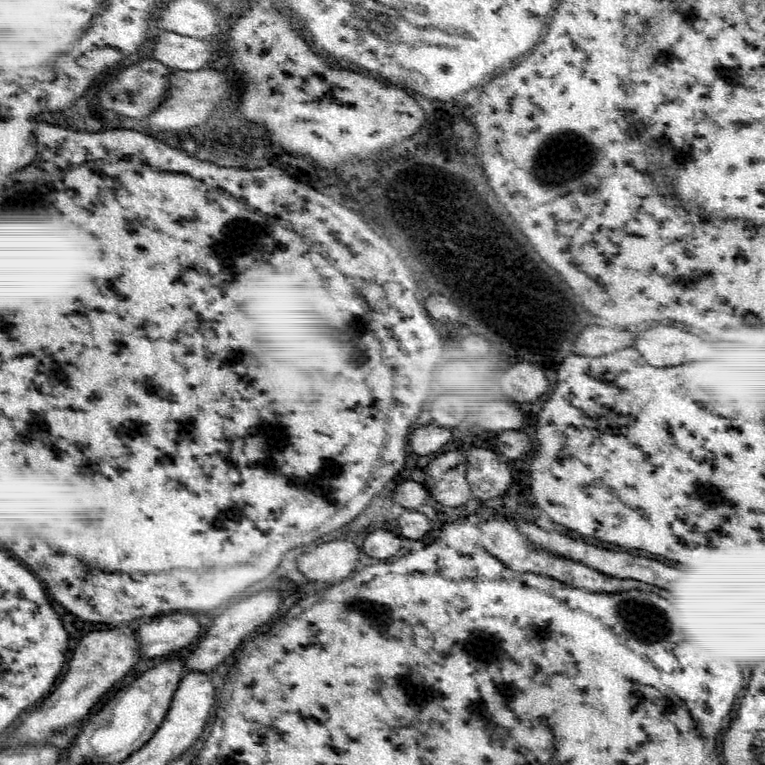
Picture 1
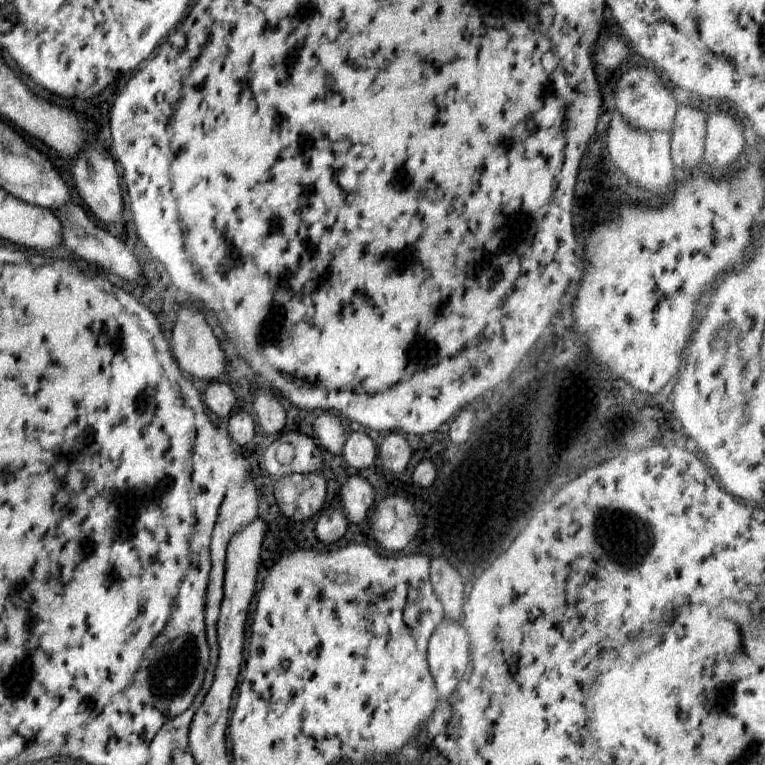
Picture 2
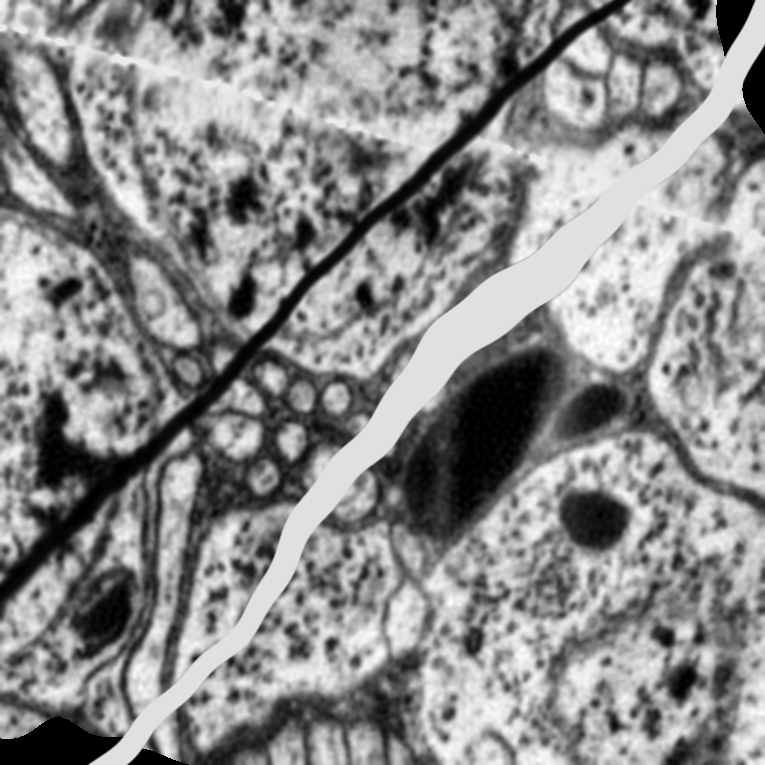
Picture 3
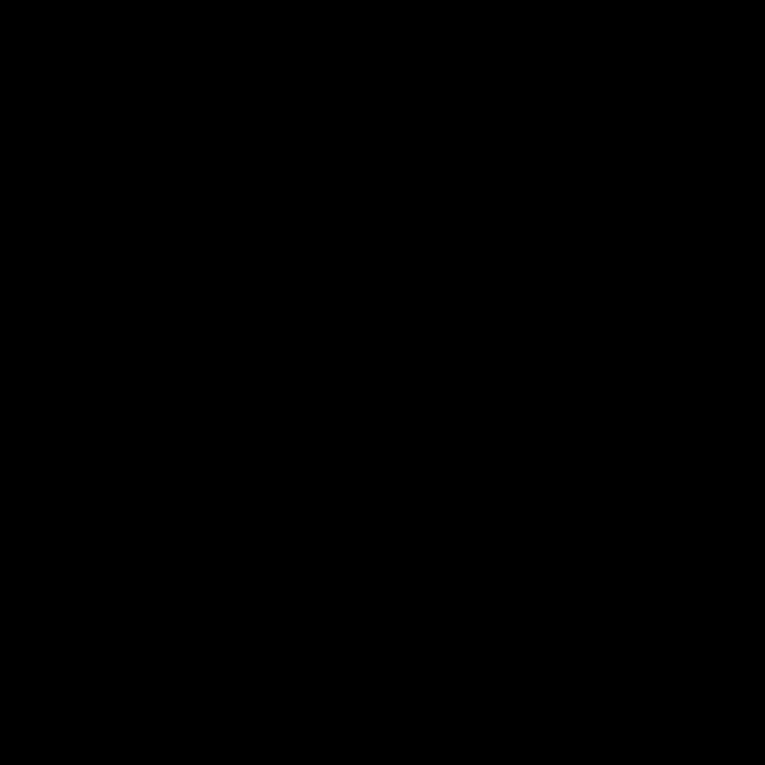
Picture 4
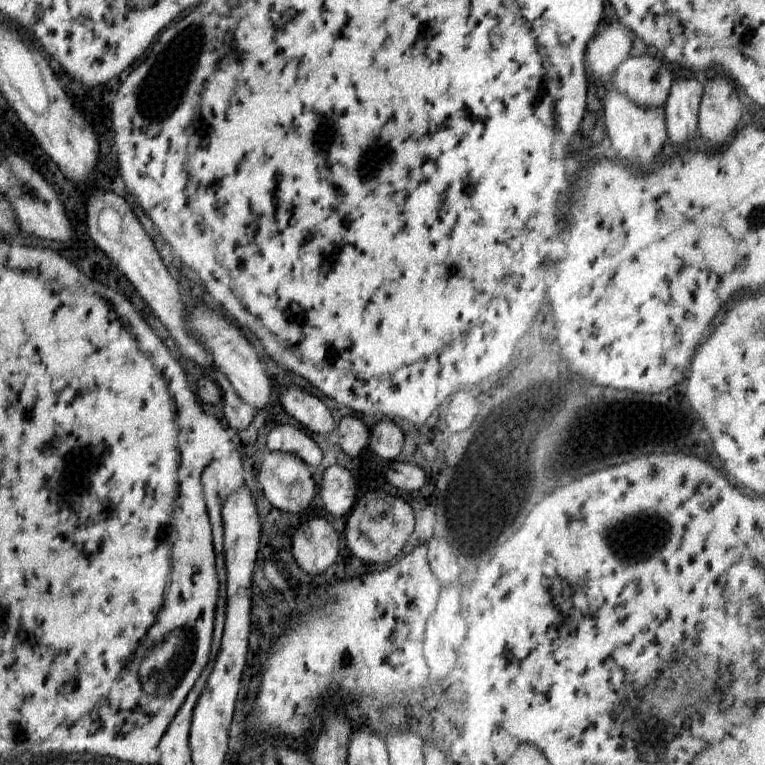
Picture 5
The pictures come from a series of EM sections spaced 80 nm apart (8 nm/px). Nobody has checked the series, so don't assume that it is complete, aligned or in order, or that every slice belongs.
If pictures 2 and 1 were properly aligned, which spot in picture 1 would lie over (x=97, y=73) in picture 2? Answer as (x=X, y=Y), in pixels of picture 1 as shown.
(x=43, y=632)

